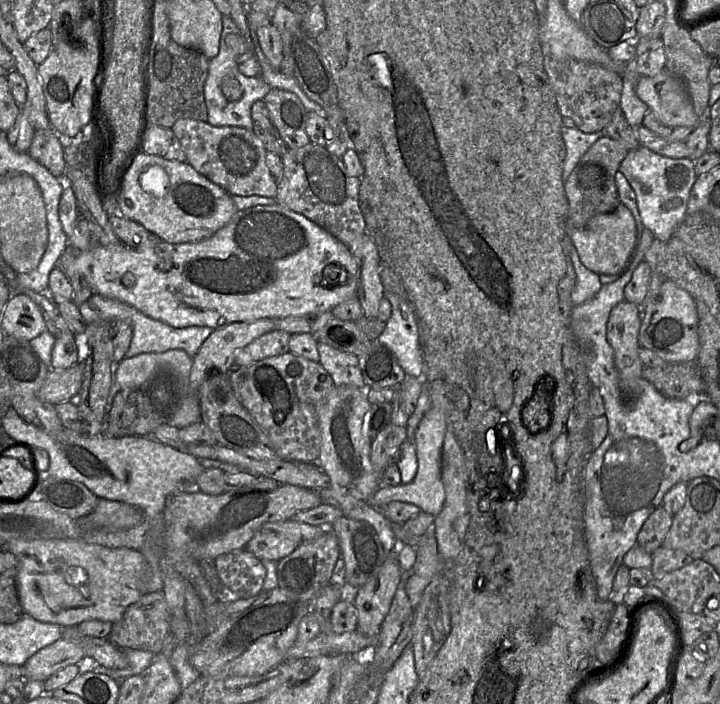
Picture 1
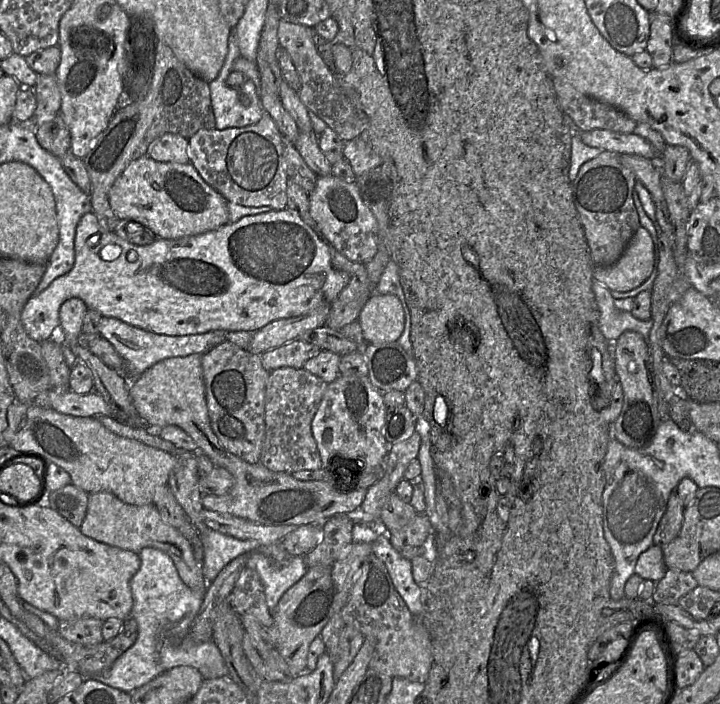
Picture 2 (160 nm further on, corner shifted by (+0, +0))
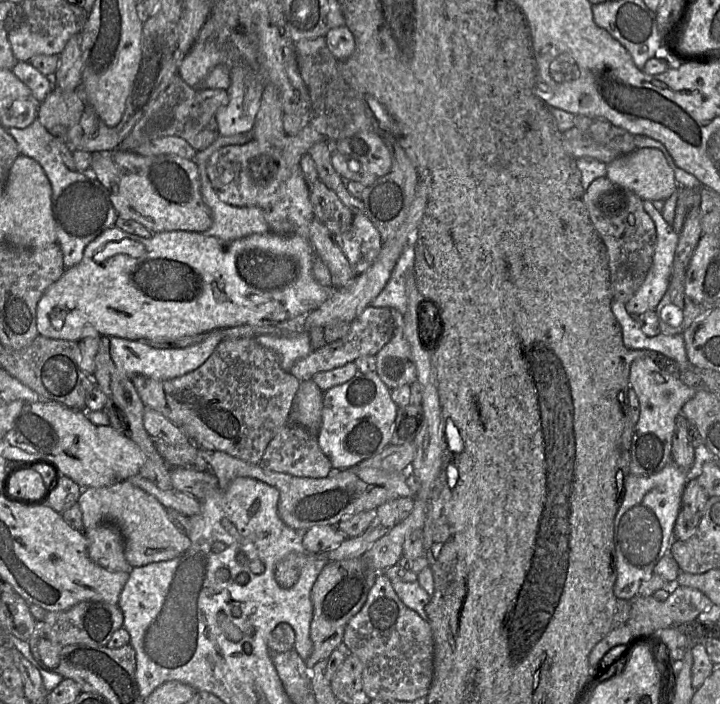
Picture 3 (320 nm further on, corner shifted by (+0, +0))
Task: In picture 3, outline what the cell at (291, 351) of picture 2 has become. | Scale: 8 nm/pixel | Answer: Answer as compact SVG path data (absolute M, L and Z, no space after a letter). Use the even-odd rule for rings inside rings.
M369 305L350 323L349 330L344 337L312 350L306 357L298 360L289 372L302 382L311 379L316 373L354 362L361 356L375 356L394 333L395 326L390 308Z

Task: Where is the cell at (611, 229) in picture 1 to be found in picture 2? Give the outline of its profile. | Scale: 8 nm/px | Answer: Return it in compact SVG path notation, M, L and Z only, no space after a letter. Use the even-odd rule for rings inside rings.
M640 226L619 260L612 266L596 265L595 281L611 291L630 291L647 280L656 265L656 245L649 232Z

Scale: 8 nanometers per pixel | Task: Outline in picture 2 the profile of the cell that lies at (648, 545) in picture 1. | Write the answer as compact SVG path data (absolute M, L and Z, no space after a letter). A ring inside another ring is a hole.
M674 491L653 536L653 545L662 548L678 536L683 524L684 510L685 506Z

